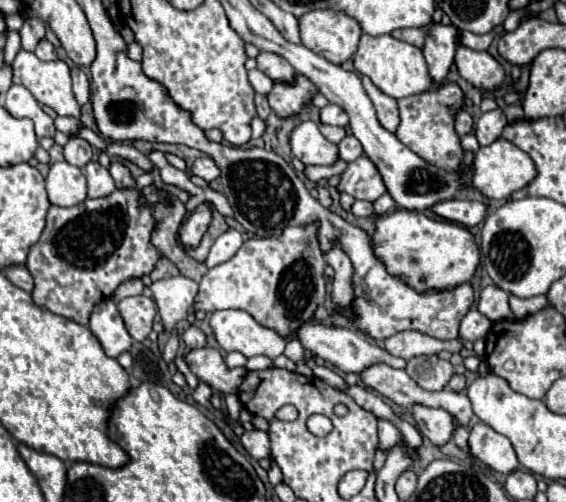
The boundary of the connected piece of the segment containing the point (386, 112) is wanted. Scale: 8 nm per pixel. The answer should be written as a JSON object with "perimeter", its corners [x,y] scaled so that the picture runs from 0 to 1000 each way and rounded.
{"perimeter":[[[638,151],[641,159],[641,175],[648,183],[648,191],[655,195],[663,219],[666,219],[666,235],[673,243],[673,251],[687,263],[698,263],[705,251],[705,219],[701,219],[701,199],[677,187],[666,171],[659,171],[659,163],[648,151]]]}

